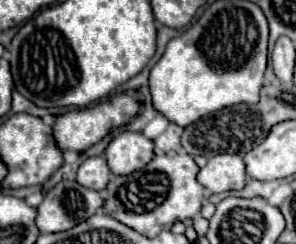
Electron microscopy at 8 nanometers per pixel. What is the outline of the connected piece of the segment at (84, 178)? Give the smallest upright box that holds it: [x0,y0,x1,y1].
[77,156,111,190]

